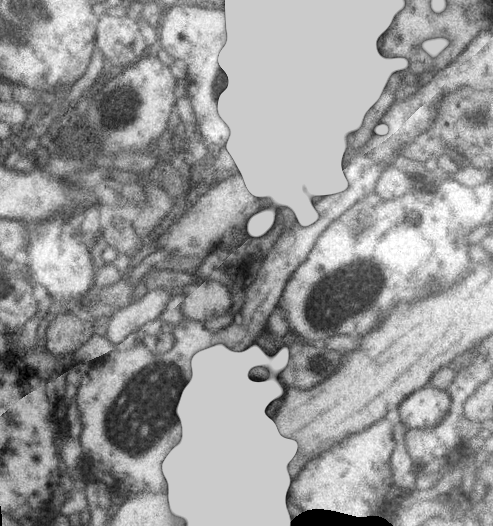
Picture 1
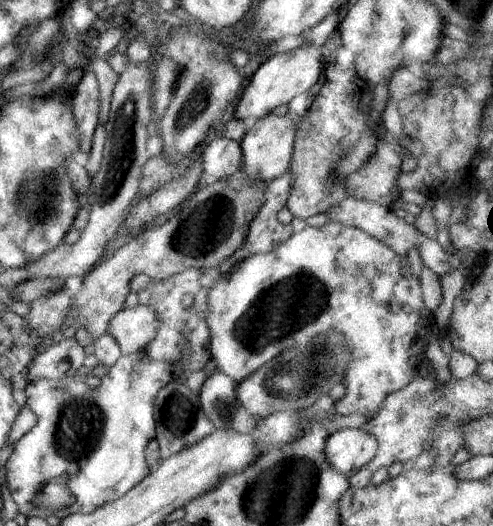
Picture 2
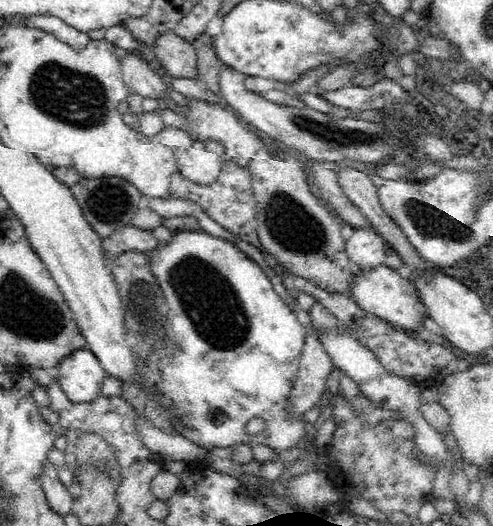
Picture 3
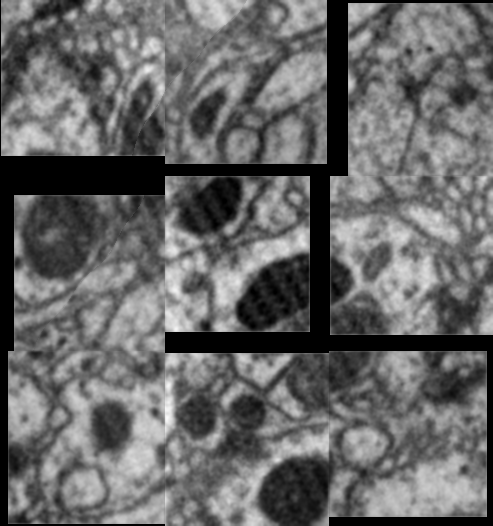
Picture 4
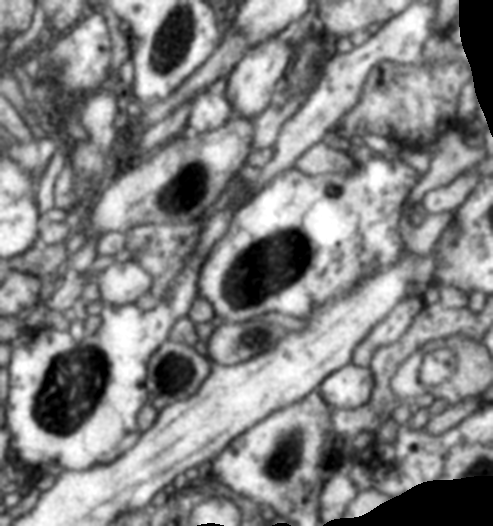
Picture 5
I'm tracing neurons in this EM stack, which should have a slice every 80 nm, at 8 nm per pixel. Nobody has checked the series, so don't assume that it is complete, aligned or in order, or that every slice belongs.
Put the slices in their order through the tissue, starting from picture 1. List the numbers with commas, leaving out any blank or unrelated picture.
1, 5, 3, 2, 4

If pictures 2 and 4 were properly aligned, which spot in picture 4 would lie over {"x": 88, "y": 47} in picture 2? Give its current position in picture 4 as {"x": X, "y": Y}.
{"x": 101, "y": 50}

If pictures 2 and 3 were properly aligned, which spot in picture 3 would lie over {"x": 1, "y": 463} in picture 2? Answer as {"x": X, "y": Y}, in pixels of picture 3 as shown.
{"x": 31, "y": 17}

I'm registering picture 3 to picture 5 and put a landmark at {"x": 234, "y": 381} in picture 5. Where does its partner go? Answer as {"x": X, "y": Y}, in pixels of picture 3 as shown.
{"x": 98, "y": 267}

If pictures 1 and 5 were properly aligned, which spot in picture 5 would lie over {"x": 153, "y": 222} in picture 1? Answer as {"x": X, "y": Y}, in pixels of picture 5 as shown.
{"x": 97, "y": 185}

